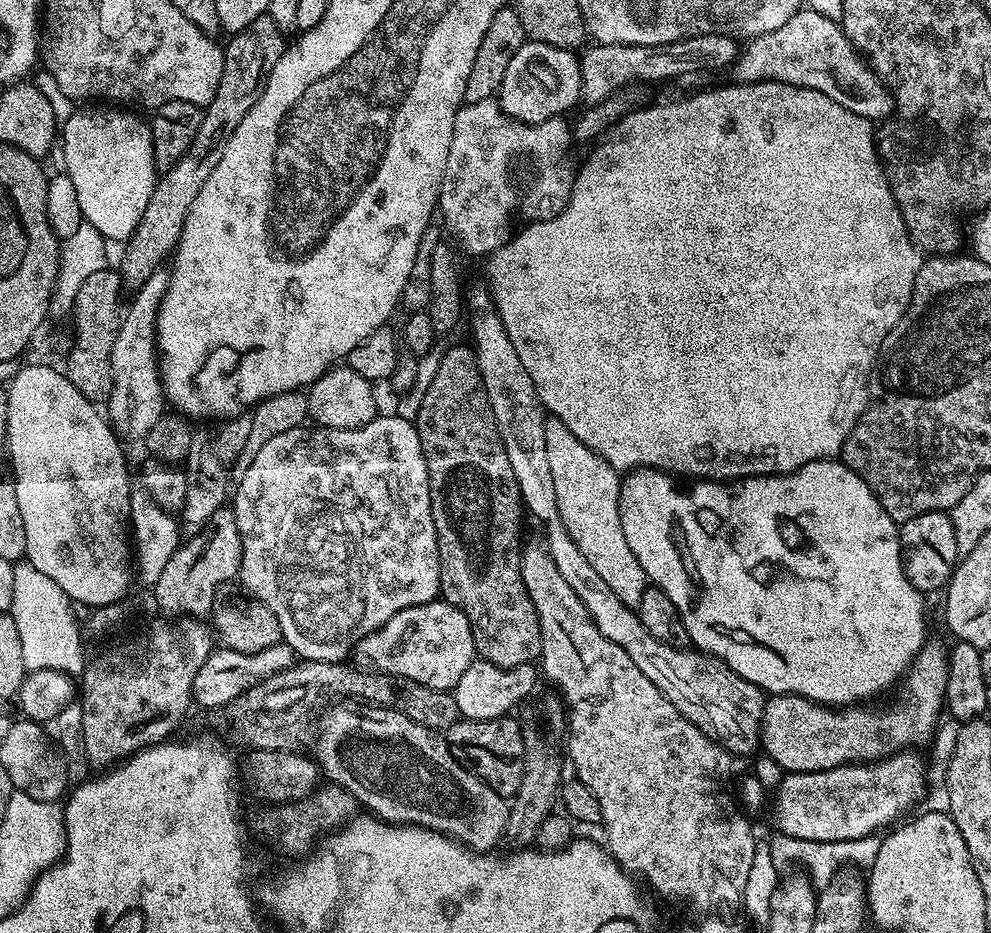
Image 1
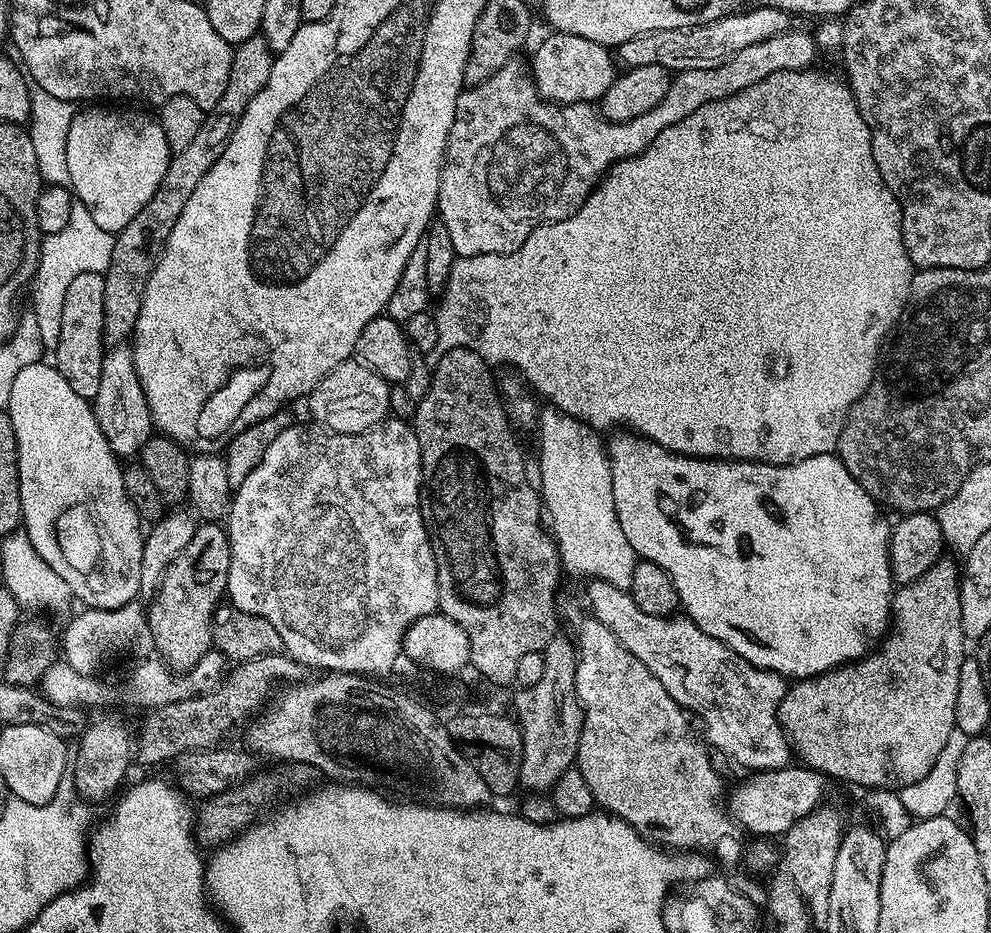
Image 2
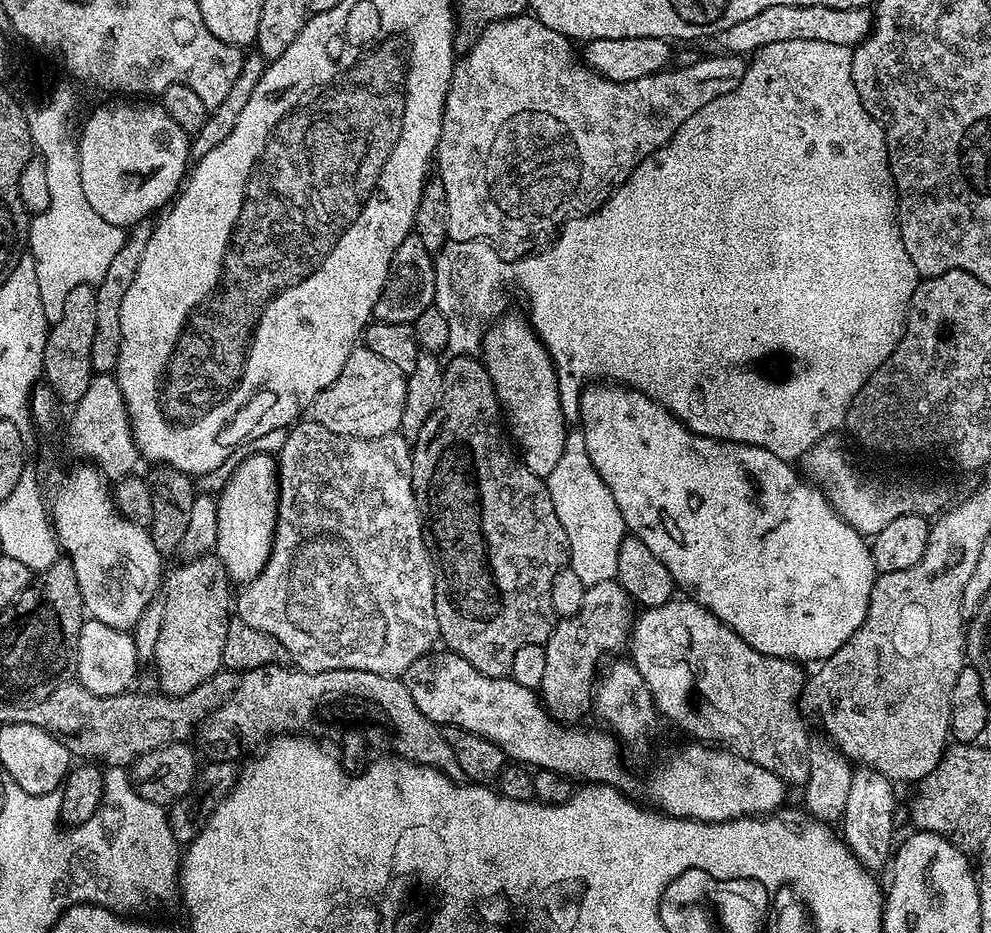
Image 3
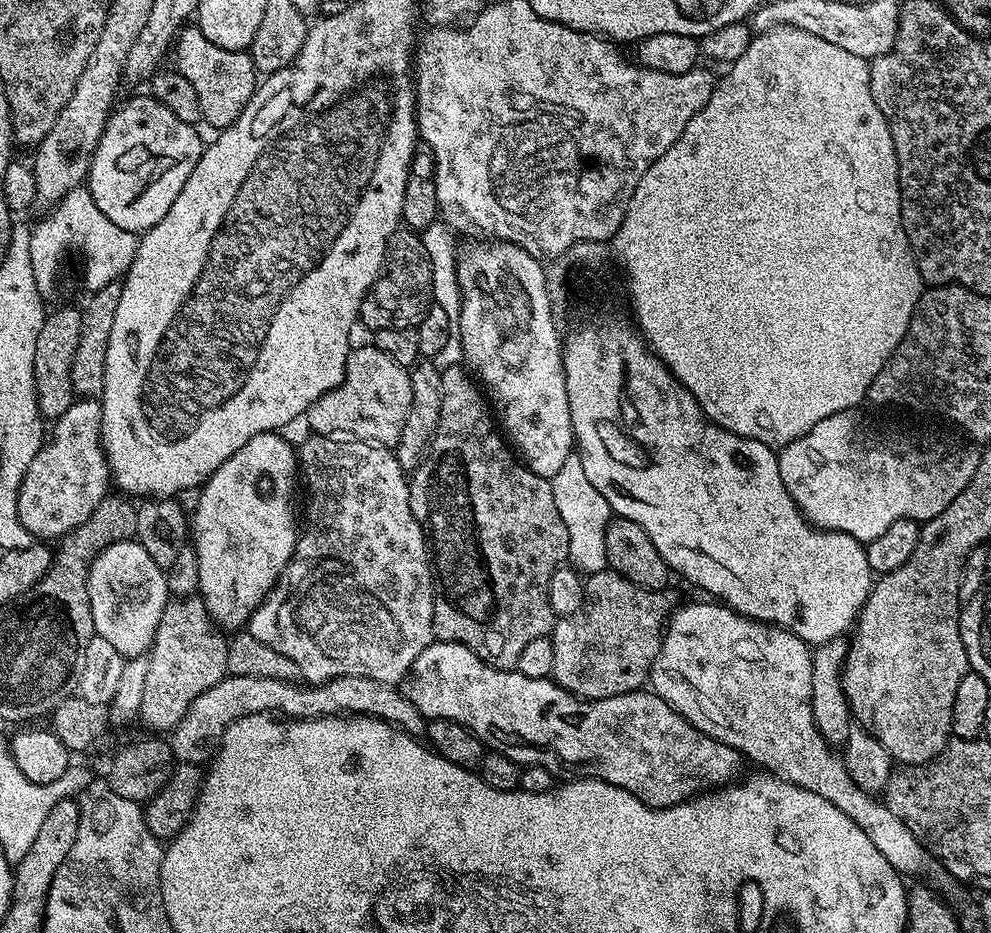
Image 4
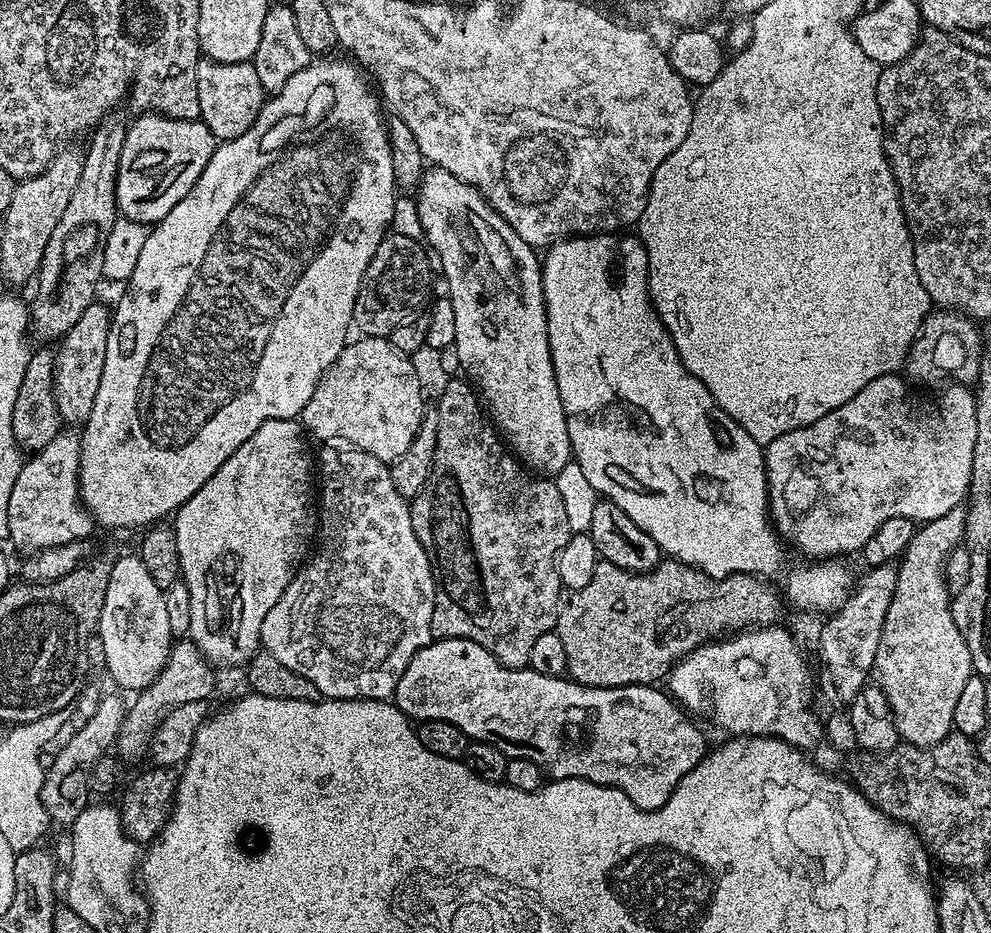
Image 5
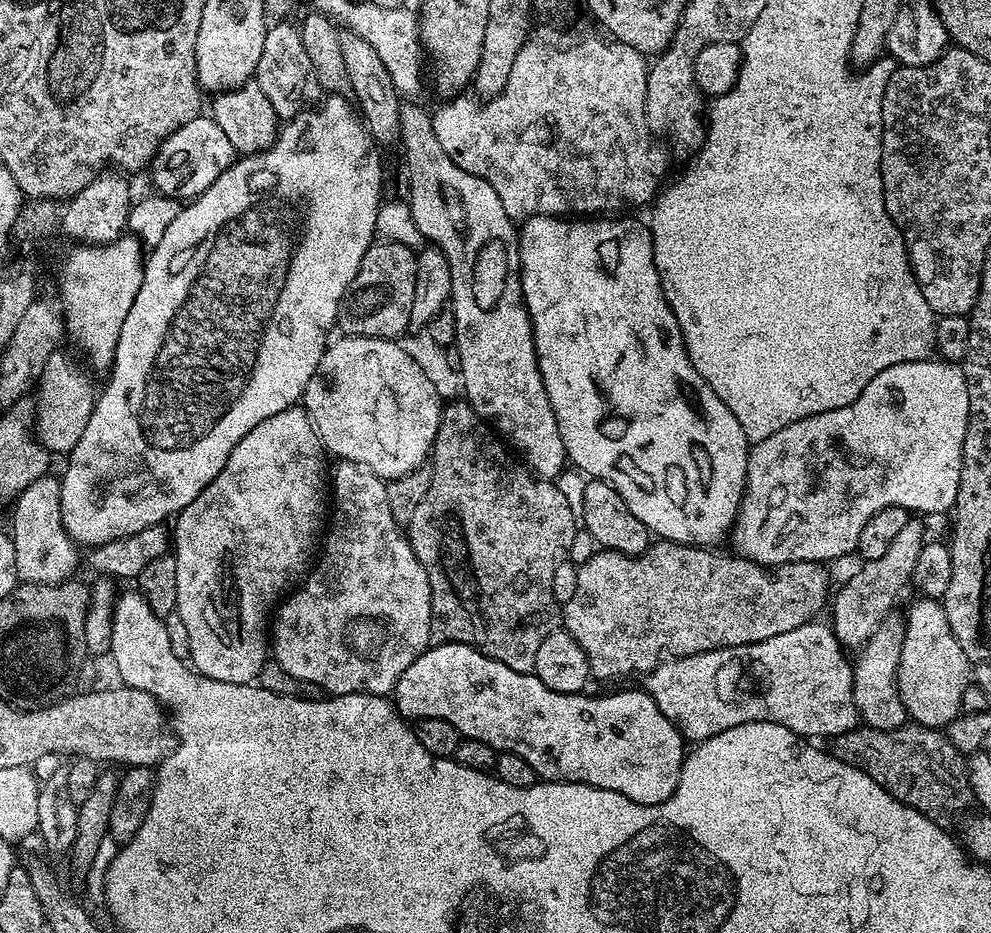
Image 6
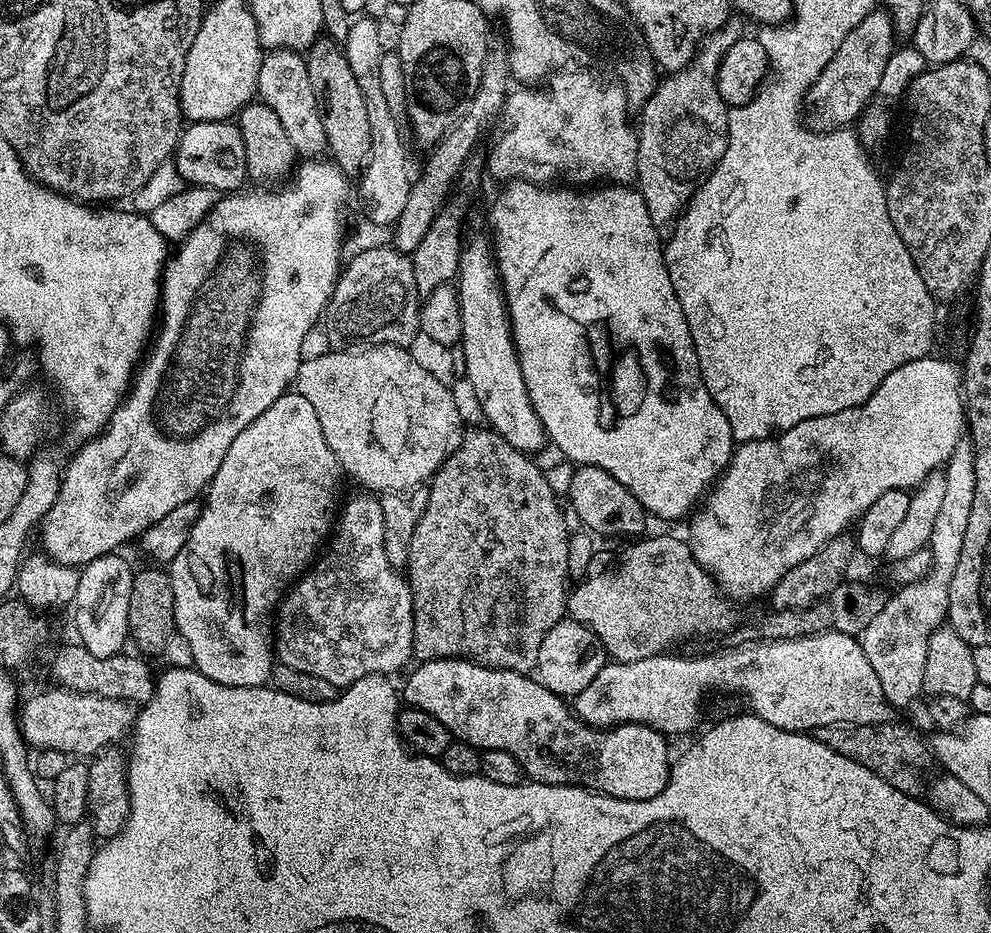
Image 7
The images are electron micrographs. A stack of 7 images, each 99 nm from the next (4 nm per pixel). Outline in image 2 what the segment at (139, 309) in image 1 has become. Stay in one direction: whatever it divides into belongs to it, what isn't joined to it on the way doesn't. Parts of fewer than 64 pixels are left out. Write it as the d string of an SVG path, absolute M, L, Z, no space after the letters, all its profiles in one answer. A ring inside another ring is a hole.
M127 343L105 351L102 362L102 383L98 386L94 407L98 426L102 434L106 434L114 454L118 457L135 457L153 436L152 415L148 409L146 394L142 390L142 382L138 382L138 374L134 370L131 347Z

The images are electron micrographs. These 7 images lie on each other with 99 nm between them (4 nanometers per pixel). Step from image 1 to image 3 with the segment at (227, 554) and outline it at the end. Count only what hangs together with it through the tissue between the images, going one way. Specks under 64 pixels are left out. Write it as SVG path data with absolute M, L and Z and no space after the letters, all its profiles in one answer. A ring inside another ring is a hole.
M215 554L199 556L196 560L184 560L169 576L167 573L162 584L166 610L163 611L154 659L161 693L181 696L194 690L194 686L202 686L202 682L221 671L223 647L226 645L230 621L228 587L228 572Z

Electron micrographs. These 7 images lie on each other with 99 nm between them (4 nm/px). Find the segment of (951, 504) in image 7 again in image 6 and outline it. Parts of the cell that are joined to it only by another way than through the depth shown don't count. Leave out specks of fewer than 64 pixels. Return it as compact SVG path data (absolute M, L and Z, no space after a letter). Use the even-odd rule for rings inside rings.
M893 614L884 619L882 626L878 626L878 630L864 644L862 651L859 653L859 656L861 655L860 664L858 660L858 667L854 672L854 698L856 699L856 707L860 710L860 719L867 727L889 732L895 728L902 728L905 724L909 723L908 711L904 708L904 703L900 701L900 690L896 681L903 641L903 619L899 615Z

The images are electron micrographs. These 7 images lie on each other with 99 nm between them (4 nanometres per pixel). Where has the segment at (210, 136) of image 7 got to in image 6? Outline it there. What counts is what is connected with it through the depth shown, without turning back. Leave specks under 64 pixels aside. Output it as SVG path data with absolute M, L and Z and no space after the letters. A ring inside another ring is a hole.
M201 114L194 118L194 122L186 122L174 134L170 134L156 150L150 165L152 184L161 196L173 198L195 198L202 195L208 187L235 160L238 153L234 146L230 146L230 138L222 131L218 122L214 122L211 115Z

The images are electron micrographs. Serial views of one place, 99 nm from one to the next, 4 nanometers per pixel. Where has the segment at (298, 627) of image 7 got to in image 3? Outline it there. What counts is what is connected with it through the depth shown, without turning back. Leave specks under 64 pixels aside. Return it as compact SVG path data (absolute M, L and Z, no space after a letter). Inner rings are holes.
M301 419L288 428L285 445L278 453L276 470L280 478L280 501L276 511L276 529L272 539L272 553L262 571L239 589L240 597L235 597L235 615L246 626L254 627L263 634L270 634L282 642L287 659L304 672L322 670L370 670L370 674L403 677L404 671L418 657L433 651L440 631L438 618L434 614L434 594L436 593L436 572L432 569L432 554L426 539L426 525L416 505L416 495L412 489L412 449L404 435L391 432L382 438L354 438L339 436L334 430L326 430L316 420Z

